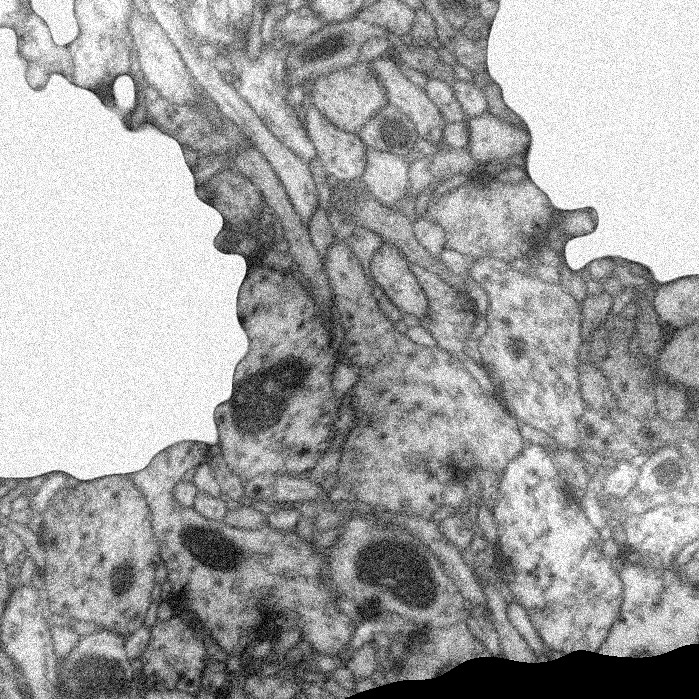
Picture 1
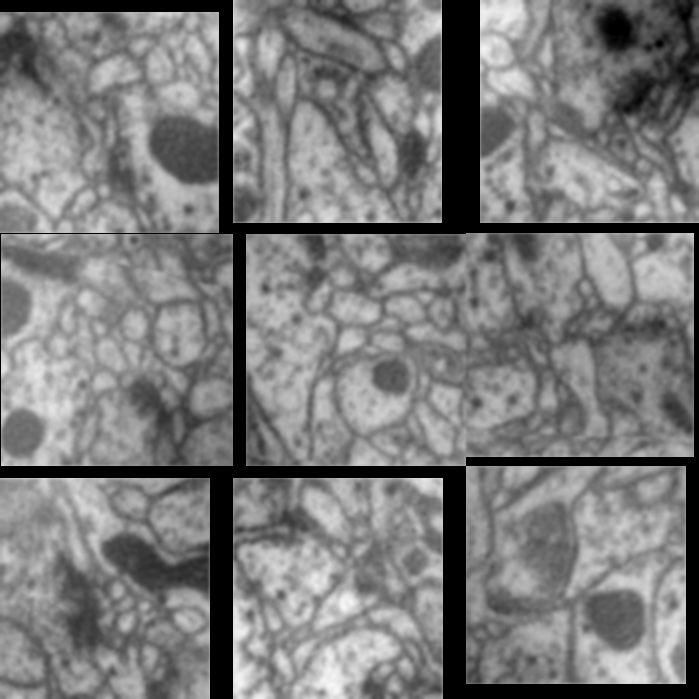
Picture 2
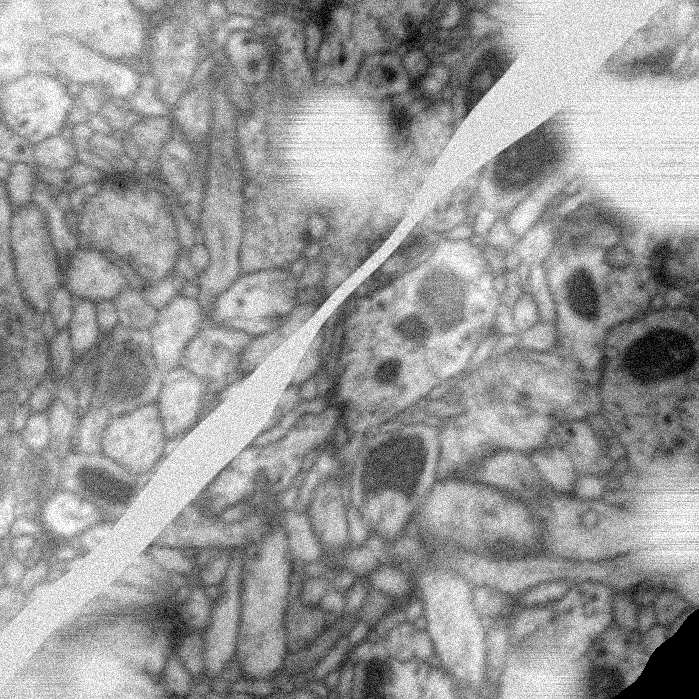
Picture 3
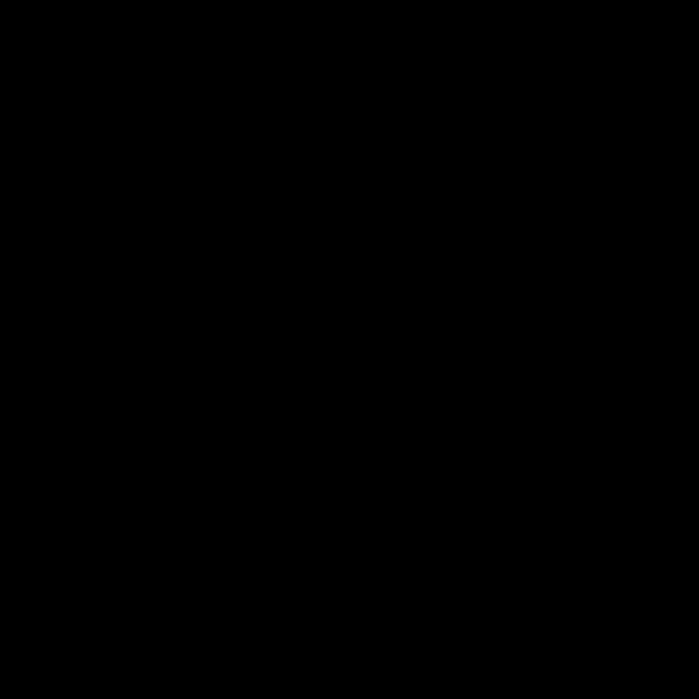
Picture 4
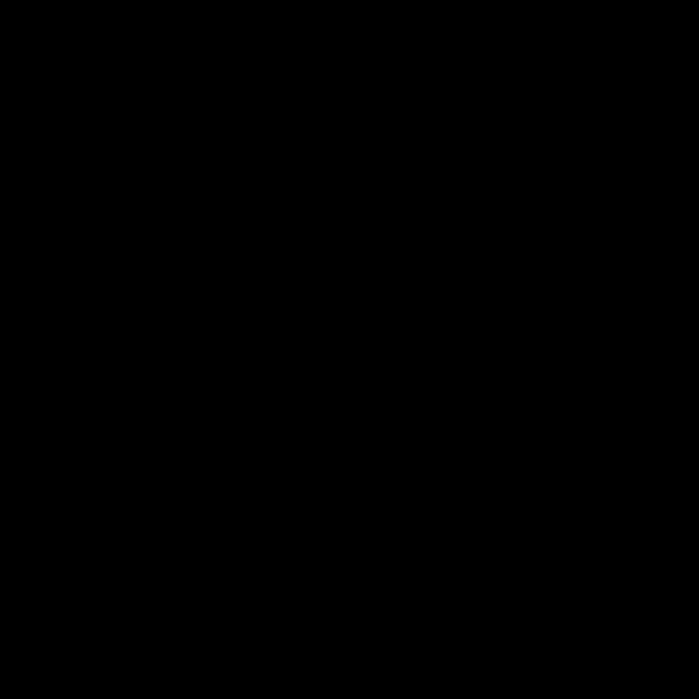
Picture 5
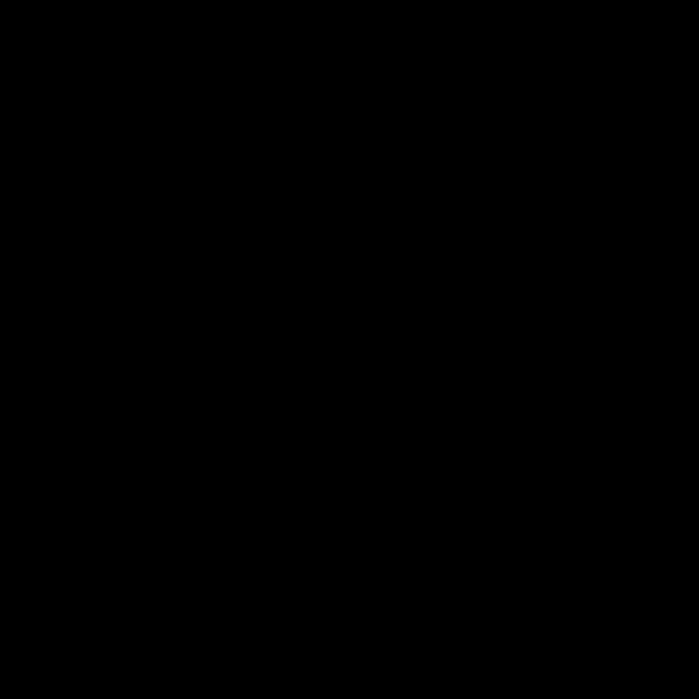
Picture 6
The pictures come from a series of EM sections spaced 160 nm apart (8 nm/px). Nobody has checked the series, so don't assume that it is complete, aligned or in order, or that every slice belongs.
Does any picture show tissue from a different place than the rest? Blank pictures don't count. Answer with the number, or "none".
none

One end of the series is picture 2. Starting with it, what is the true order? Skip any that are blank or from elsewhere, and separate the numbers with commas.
2, 1, 3

